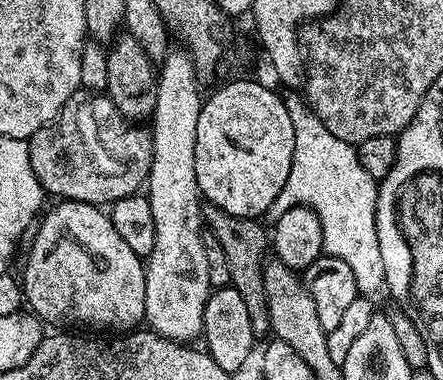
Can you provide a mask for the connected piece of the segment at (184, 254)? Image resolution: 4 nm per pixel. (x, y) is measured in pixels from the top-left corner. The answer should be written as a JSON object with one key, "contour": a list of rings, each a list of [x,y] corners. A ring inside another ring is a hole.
{"contour":[[[170,49],[161,60],[158,71],[158,92],[156,109],[152,116],[152,165],[148,180],[148,198],[152,209],[152,225],[156,229],[156,241],[152,253],[145,256],[146,284],[144,285],[145,322],[149,330],[170,339],[173,343],[189,344],[202,333],[204,305],[208,301],[212,286],[209,281],[209,265],[205,252],[202,232],[204,230],[202,208],[204,200],[196,181],[196,121],[200,121],[200,109],[204,95],[198,92],[200,77],[194,72],[194,62],[190,52],[185,49]]]}

